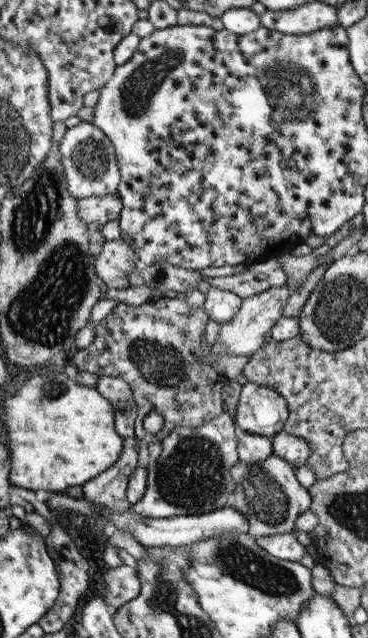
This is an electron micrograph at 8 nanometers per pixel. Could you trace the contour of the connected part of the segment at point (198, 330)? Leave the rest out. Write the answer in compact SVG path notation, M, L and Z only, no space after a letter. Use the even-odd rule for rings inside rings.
M177 293L174 298L162 296L152 303L138 306L116 303L116 306L95 326L92 342L86 348L78 349L70 363L80 372L111 376L122 379L129 386L136 403L136 418L133 434L143 444L161 441L174 427L200 426L223 412L221 390L228 377L217 374L204 362L204 355L210 354L210 347L204 341L204 325L209 322L203 307L194 308L184 301L184 293ZM154 411L162 418L161 429L150 434L139 426L144 414Z

